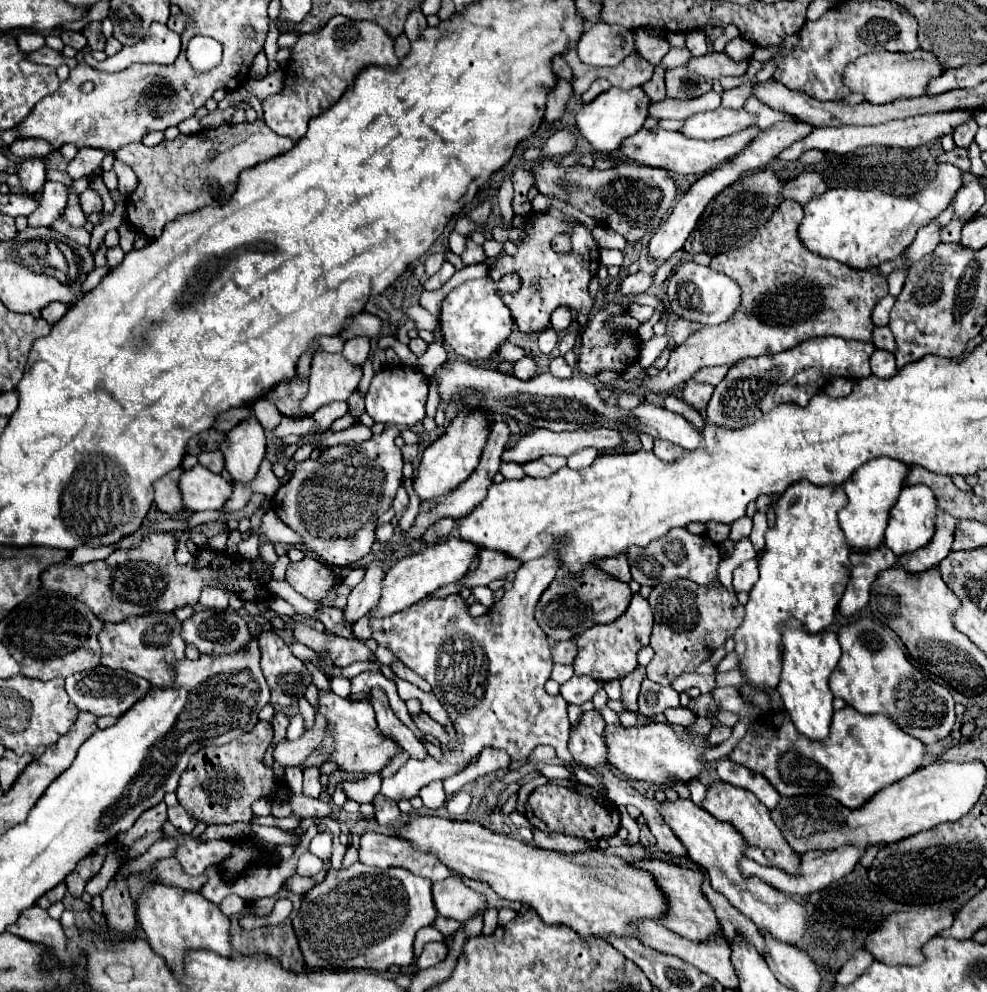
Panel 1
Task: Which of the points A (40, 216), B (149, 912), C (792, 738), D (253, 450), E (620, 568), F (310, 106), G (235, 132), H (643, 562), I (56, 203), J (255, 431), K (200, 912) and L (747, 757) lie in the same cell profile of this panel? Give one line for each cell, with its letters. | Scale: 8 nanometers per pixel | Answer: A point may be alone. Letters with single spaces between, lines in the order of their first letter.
A I
B K
C L
D J
E
F
G
H

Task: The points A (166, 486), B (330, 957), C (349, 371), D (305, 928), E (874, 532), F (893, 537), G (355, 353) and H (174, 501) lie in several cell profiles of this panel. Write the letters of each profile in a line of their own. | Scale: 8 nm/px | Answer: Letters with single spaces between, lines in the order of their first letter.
A H
B D
C
E
F
G

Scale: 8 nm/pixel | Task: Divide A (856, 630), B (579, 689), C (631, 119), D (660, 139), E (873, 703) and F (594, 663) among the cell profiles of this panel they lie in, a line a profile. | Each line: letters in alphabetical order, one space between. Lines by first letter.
A E
B
C
D
F

